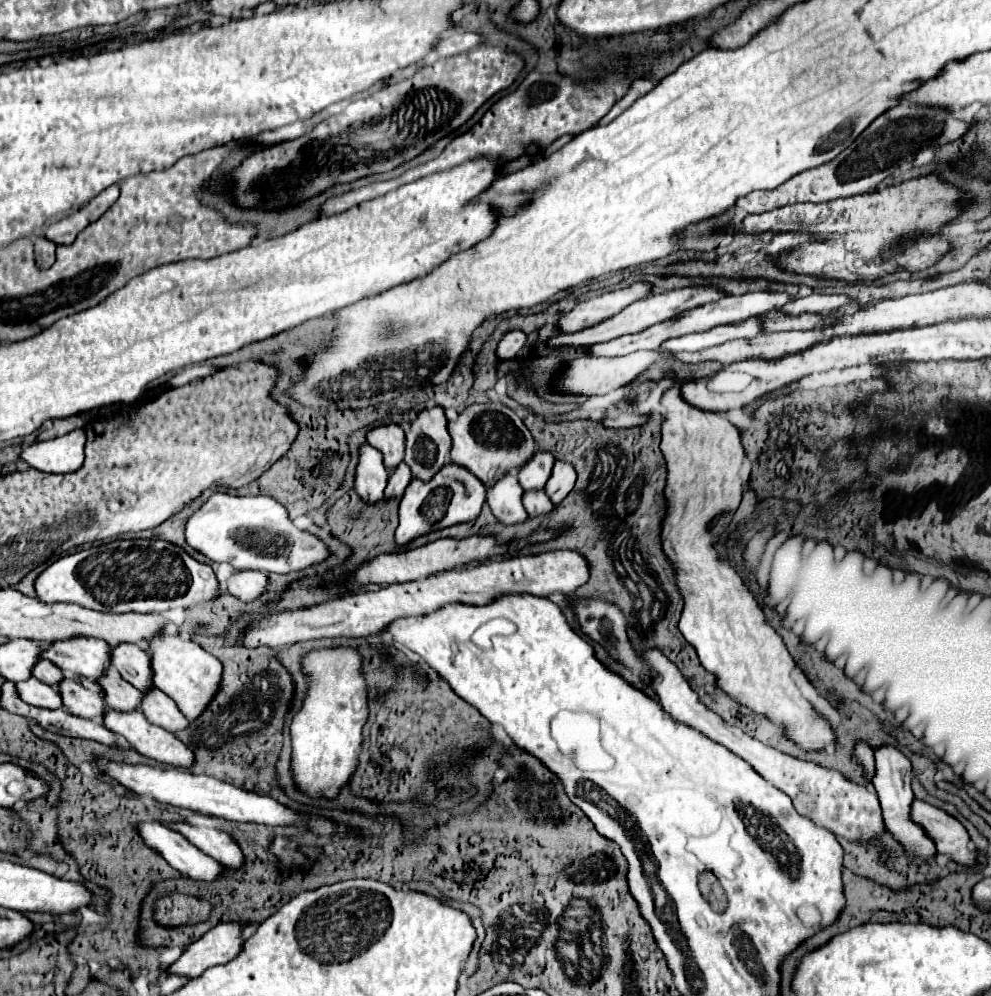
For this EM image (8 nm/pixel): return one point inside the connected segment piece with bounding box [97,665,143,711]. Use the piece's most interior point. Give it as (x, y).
(118, 695)

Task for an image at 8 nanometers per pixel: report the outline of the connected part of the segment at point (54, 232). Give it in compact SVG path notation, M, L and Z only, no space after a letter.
M79 209L75 213L69 213L67 217L59 219L57 223L45 227L43 237L53 241L55 245L71 245L79 231L83 231L85 225L85 209Z

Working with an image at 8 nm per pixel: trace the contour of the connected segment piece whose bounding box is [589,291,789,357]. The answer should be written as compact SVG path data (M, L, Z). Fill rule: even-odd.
M763 291L763 293L745 293L741 297L723 297L719 301L713 301L713 303L695 307L695 309L689 309L687 313L681 313L679 317L673 317L669 321L657 323L657 325L653 325L653 327L649 327L649 329L645 329L641 333L623 335L623 337L617 337L615 341L607 341L607 343L593 345L593 347L589 347L589 353L595 355L595 357L621 357L621 355L629 355L629 353L639 351L639 349L659 349L659 345L663 341L667 341L667 339L681 337L681 335L687 335L687 333L697 333L697 331L709 331L713 327L717 327L717 325L741 323L747 317L755 317L759 313L765 313L767 309L781 307L787 301L789 301L789 295L787 293L769 293L769 291Z

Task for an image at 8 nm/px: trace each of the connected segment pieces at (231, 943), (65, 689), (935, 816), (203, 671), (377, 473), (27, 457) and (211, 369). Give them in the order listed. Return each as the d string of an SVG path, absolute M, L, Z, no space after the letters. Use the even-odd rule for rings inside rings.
M219 923L199 941L187 945L183 955L167 969L167 973L195 979L205 969L231 961L243 947L241 931L241 923Z
M65 673L63 681L57 685L63 707L71 715L79 715L85 719L101 717L103 707L103 691L95 681L87 681L87 677L71 677Z
M913 799L911 819L923 827L927 837L931 837L937 853L949 855L953 861L959 861L963 865L975 863L975 851L969 849L969 835L955 817L939 807L929 805L927 801Z
M155 635L147 639L147 647L151 653L151 671L155 687L169 695L187 719L197 719L211 703L213 695L219 691L223 673L221 663L205 649L201 649L199 643L185 641L181 635Z
M369 443L359 445L359 463L355 467L355 491L365 501L383 499L383 489L387 485L387 469L383 465L381 453Z
M75 429L63 437L33 443L21 451L19 459L45 473L71 473L83 465L83 447L85 433L83 429Z
M197 364L184 368L180 374L172 377L166 385L174 388L183 386L191 381L214 374L218 370L217 367L209 364Z

